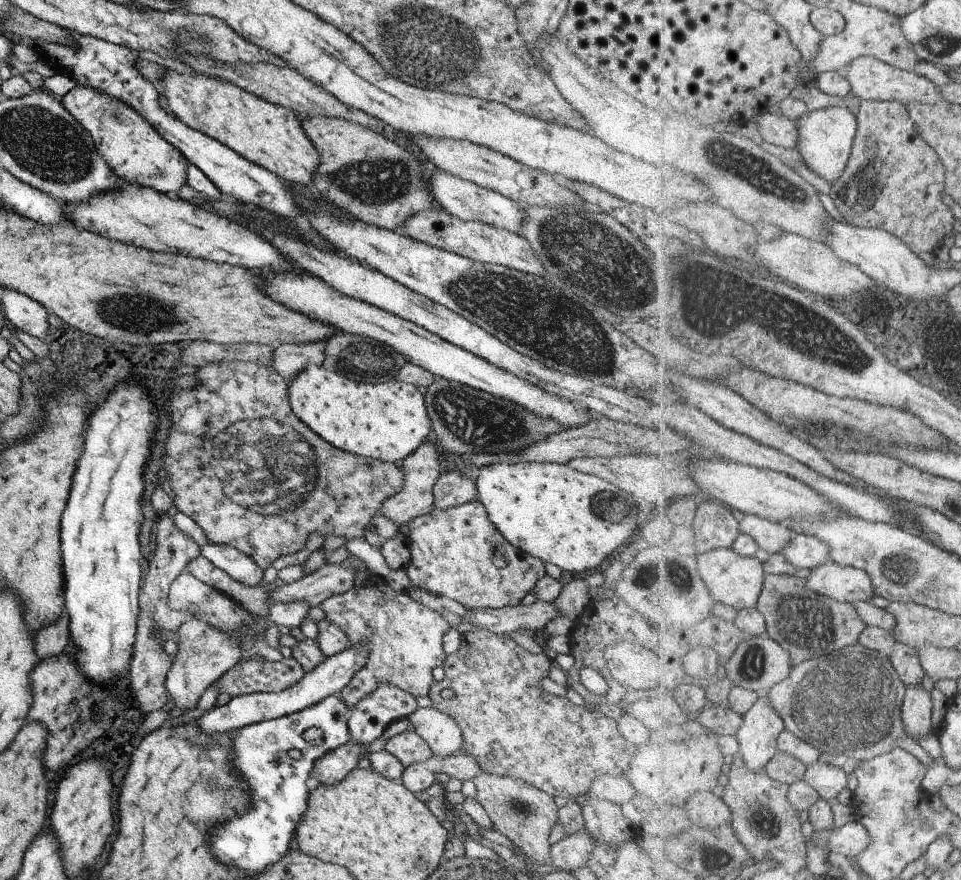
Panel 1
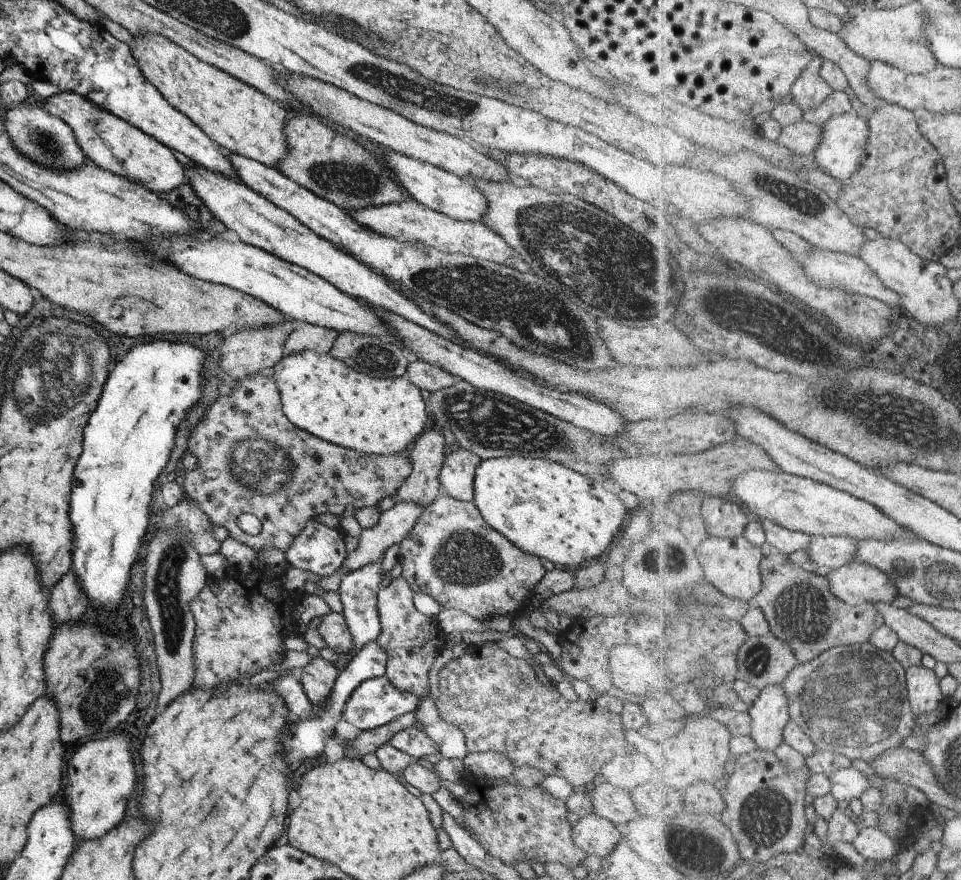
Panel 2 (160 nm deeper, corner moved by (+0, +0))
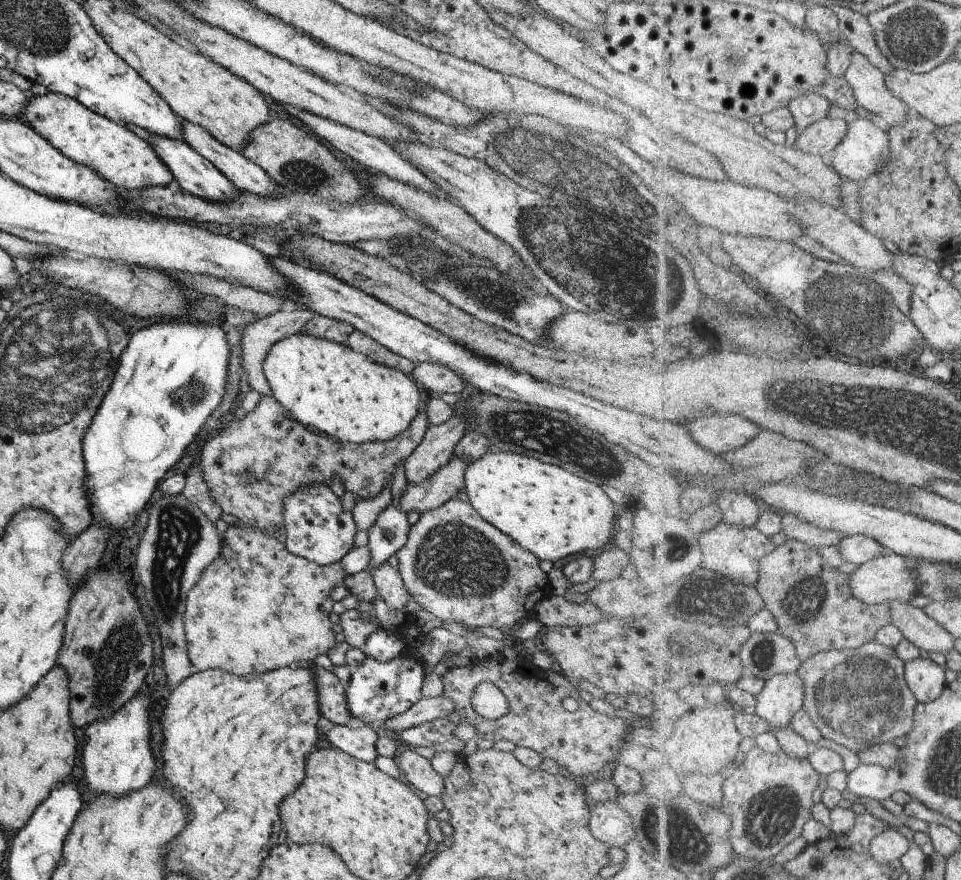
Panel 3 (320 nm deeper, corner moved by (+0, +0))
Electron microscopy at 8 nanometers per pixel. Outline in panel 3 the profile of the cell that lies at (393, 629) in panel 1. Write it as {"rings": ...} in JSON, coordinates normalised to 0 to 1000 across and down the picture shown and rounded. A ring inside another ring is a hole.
{"rings":[[[401,639],[394,645],[386,645],[384,652],[395,682],[401,685],[403,691],[421,695],[421,689],[428,677],[424,675],[414,648],[411,644],[407,645]]]}

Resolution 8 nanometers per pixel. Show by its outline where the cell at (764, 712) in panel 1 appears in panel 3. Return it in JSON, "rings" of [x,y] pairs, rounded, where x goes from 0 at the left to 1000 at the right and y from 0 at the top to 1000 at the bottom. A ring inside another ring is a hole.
{"rings":[[[830,764],[823,766],[809,766],[796,775],[794,785],[788,791],[787,810],[800,824],[800,832],[806,834],[807,830],[813,830],[821,825],[828,813],[838,801],[838,775],[834,773]]]}

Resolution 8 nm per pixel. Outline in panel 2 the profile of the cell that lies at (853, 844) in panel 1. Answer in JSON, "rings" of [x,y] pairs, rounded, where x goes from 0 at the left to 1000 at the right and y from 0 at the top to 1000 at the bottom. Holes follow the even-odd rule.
{"rings":[[[912,940],[895,942],[894,949],[888,957],[888,964],[901,976],[917,980],[927,978],[933,970],[933,957],[927,955],[917,942]]]}

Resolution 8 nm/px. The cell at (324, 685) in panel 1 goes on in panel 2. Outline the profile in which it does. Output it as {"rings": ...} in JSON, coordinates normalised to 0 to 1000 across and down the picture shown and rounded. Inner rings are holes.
{"rings":[[[386,639],[376,643],[376,645],[371,645],[371,648],[367,648],[367,650],[360,651],[354,657],[355,661],[353,661],[351,677],[353,677],[353,683],[357,688],[355,700],[359,705],[359,711],[363,716],[367,734],[363,736],[362,741],[359,741],[358,747],[360,751],[351,757],[352,763],[359,761],[363,757],[363,752],[365,752],[365,748],[371,745],[374,739],[378,739],[382,730],[391,728],[394,722],[395,709],[392,700],[391,676],[392,670],[395,668],[398,652],[395,639]]]}

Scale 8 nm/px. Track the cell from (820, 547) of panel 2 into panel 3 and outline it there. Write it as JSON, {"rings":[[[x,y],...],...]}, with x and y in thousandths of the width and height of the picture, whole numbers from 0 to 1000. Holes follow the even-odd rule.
{"rings":[[[900,607],[884,608],[873,616],[872,627],[880,639],[893,642],[912,636],[919,630],[919,619]]]}

